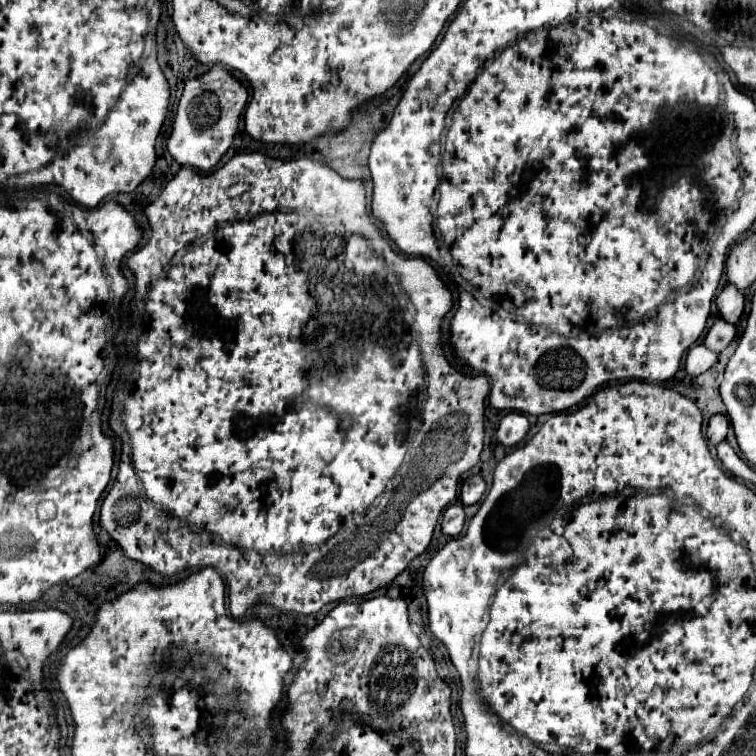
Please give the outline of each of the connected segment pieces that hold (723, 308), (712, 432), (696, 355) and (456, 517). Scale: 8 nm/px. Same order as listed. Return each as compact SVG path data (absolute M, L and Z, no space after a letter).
M727 283L725 289L717 297L717 309L719 309L721 317L729 319L729 323L737 323L743 313L743 305L745 305L743 291L737 291L735 285Z
M713 415L707 427L707 437L713 445L721 443L727 439L727 431L729 431L729 421L725 415Z
M695 345L691 347L691 351L687 353L687 361L685 361L685 367L687 367L687 373L697 377L701 373L705 373L713 363L717 361L717 355L707 349L705 345Z
M449 505L443 513L443 521L441 521L441 531L449 537L459 537L465 525L465 513L461 505Z

